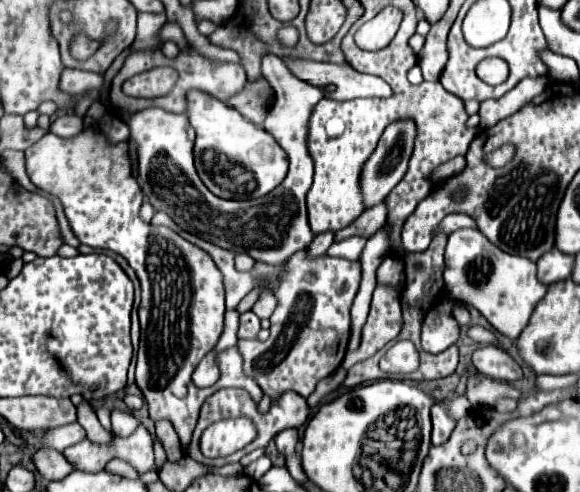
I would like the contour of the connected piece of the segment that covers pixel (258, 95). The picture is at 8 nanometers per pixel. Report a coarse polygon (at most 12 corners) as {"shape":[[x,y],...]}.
{"shape":[[249,81],[229,105],[249,121],[263,125],[271,103],[269,83]]}

